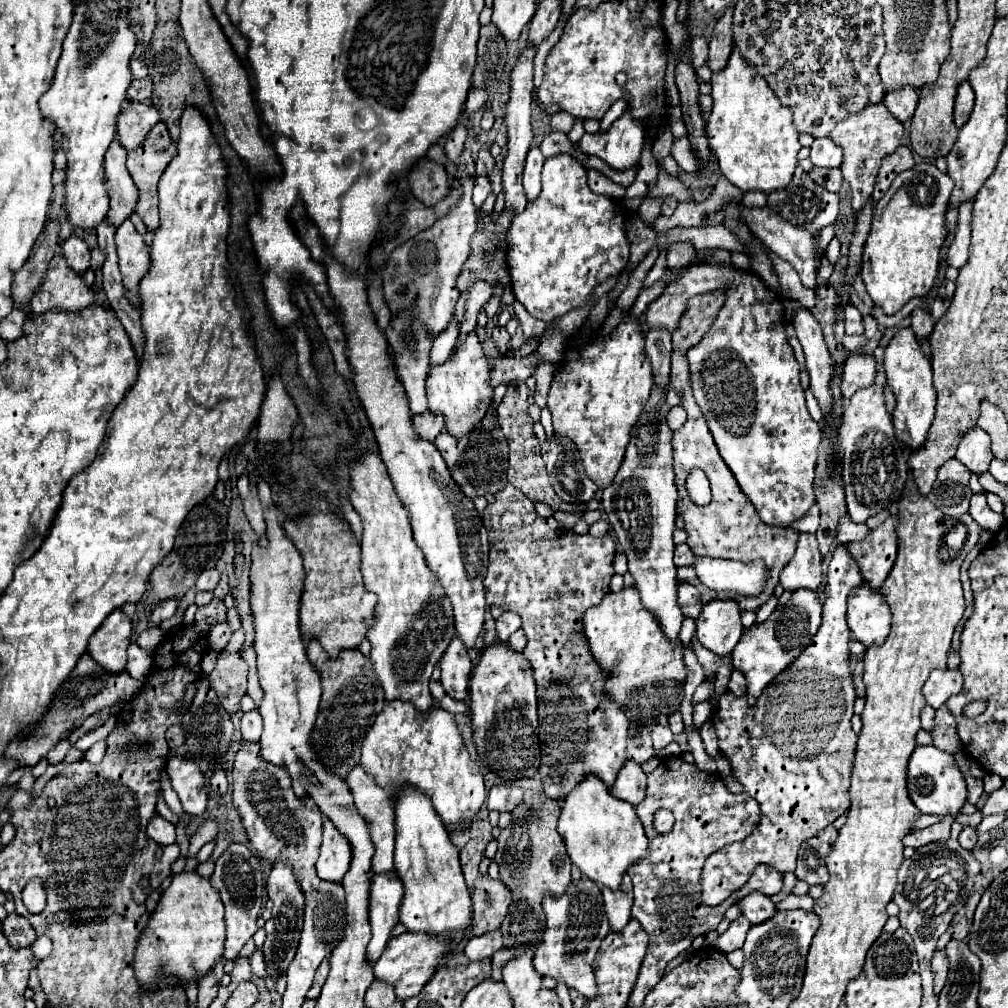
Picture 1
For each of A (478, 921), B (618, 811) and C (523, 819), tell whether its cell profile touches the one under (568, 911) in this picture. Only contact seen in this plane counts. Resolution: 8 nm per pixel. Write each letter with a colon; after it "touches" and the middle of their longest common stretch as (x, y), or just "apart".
A: apart
B: touches (592, 881)
C: touches (544, 913)

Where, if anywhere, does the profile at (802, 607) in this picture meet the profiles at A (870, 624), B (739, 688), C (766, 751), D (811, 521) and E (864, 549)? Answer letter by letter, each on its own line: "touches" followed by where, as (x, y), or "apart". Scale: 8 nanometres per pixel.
A: apart
B: touches (743, 677)
C: touches (789, 664)
D: apart
E: apart

